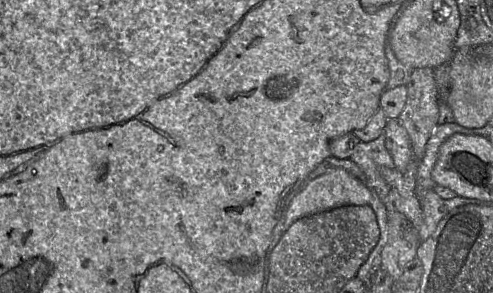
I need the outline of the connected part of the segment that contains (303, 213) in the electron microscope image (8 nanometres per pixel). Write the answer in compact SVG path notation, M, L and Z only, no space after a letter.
M330 169L324 174L303 184L293 195L285 208L283 233L301 219L339 207L369 205L371 200L371 191L365 183L361 182L344 169Z

